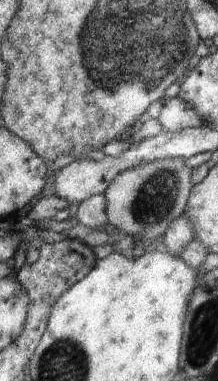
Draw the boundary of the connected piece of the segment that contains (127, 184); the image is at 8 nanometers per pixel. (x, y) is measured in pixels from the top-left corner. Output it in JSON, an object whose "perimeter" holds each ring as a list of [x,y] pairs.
{"perimeter":[[[164,158],[120,172],[104,193],[108,201],[105,212],[111,229],[124,231],[139,241],[144,239],[146,244],[160,237],[172,221],[185,212],[193,188],[191,171],[184,158]]]}

